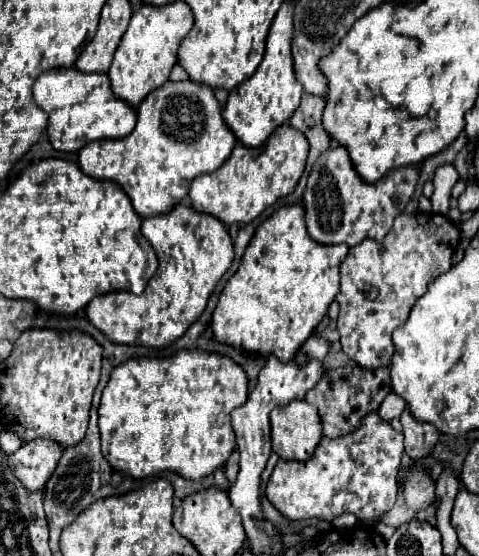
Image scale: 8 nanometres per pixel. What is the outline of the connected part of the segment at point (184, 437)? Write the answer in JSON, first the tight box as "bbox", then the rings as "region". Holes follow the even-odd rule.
{"bbox":[98,350,248,480],"region":[[[180,350],[172,358],[138,358],[112,370],[108,386],[104,388],[98,424],[102,436],[102,454],[112,470],[130,478],[146,478],[164,470],[176,472],[186,480],[200,480],[222,468],[234,450],[234,432],[230,412],[248,400],[246,372],[232,360],[206,352]],[[218,418],[226,422],[218,424]]]}

